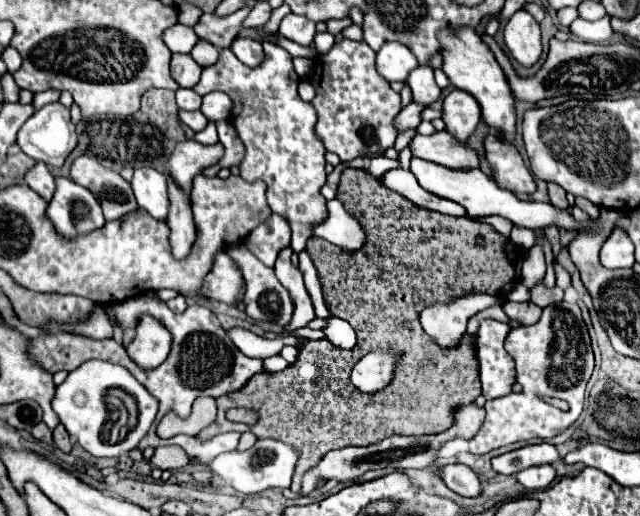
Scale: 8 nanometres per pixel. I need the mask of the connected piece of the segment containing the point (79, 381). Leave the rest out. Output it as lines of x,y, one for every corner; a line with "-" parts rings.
87,361
57,387
53,411
69,435
93,457
119,457
135,449
151,427
157,415
157,399
125,367
107,361

